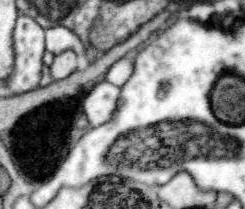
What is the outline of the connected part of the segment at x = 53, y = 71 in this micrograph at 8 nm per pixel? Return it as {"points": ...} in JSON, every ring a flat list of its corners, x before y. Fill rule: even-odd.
{"points":[[71,50,57,54,53,64,49,66,49,74,53,80,63,80,69,74,73,74,73,70,77,70,77,54,73,54],[73,60,75,60,75,66,73,66]]}

